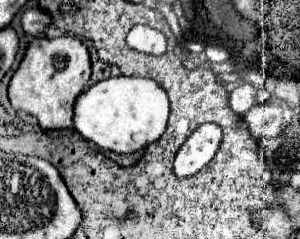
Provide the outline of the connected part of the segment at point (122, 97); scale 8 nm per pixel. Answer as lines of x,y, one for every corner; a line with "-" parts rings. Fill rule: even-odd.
120,75
92,85
78,97
74,103
74,129
100,149
114,153
136,153
162,137
168,125
168,115
168,95
156,81

